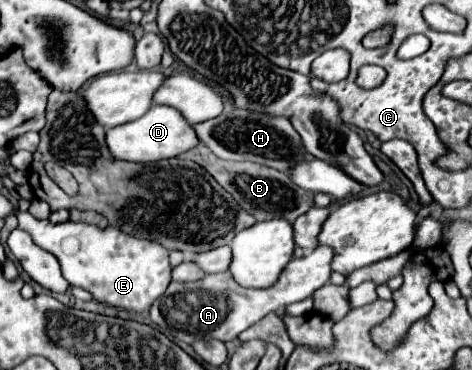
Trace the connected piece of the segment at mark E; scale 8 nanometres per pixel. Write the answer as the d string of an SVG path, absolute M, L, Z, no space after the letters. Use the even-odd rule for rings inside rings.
M16 213L18 227L28 231L42 249L50 251L62 267L64 279L72 287L82 287L94 295L96 301L128 311L148 311L148 307L163 295L170 281L168 249L154 241L142 241L122 233L120 229L98 229L88 223L50 223L32 217L30 213Z

